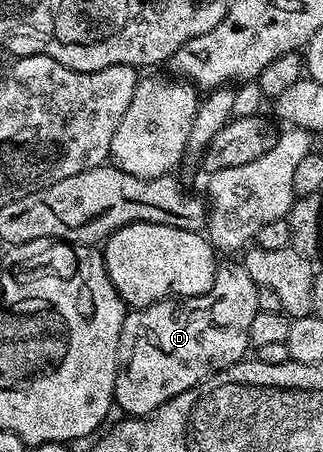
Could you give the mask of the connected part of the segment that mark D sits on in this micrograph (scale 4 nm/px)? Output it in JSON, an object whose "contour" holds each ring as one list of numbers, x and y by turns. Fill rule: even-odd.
{"contour":[[228,261,216,271,216,282,212,289,197,297,158,301,155,305,136,307,125,316,122,323,122,335,118,339,118,363,116,364,116,382,114,383,114,401,121,414,130,417,146,417,162,403,190,391,198,383,205,381,214,373,236,365,245,360,249,352,248,336,250,323,260,309,258,287,246,271,243,263,236,265]]}

